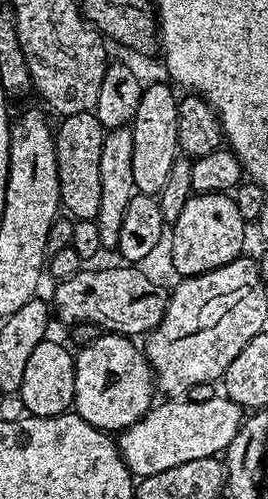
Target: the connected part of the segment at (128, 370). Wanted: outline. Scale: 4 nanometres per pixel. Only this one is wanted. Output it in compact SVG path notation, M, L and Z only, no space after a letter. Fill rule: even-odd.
M102 334L75 353L74 398L72 408L90 426L109 434L119 434L134 426L153 407L154 377L148 358L135 339L115 334Z

